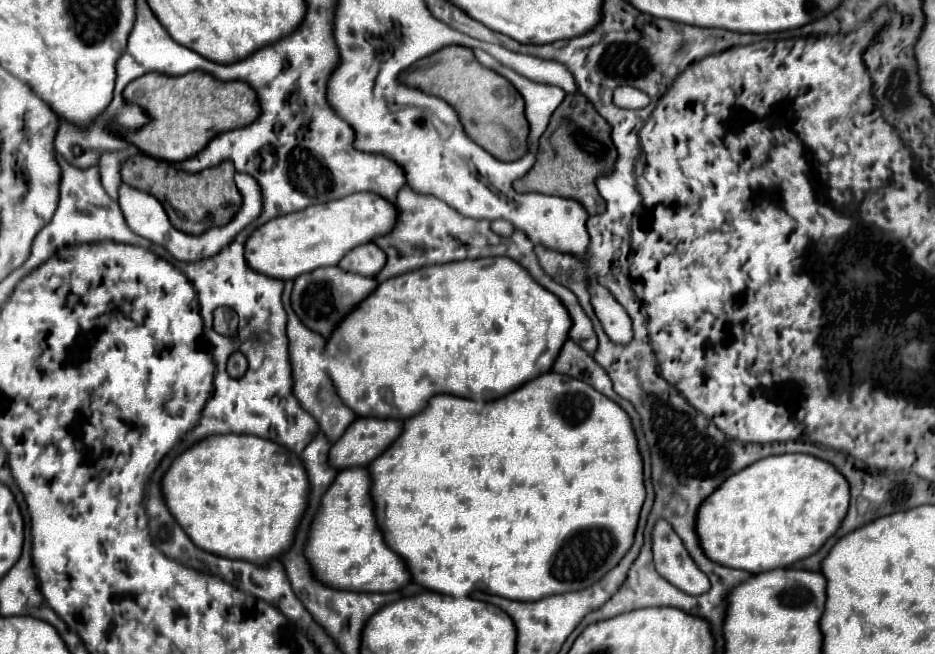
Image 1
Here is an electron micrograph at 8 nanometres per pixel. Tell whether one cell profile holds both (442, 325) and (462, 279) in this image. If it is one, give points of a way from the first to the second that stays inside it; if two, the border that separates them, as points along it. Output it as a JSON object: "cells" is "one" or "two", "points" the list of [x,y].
{"cells":"one","points":[[457,303]]}

